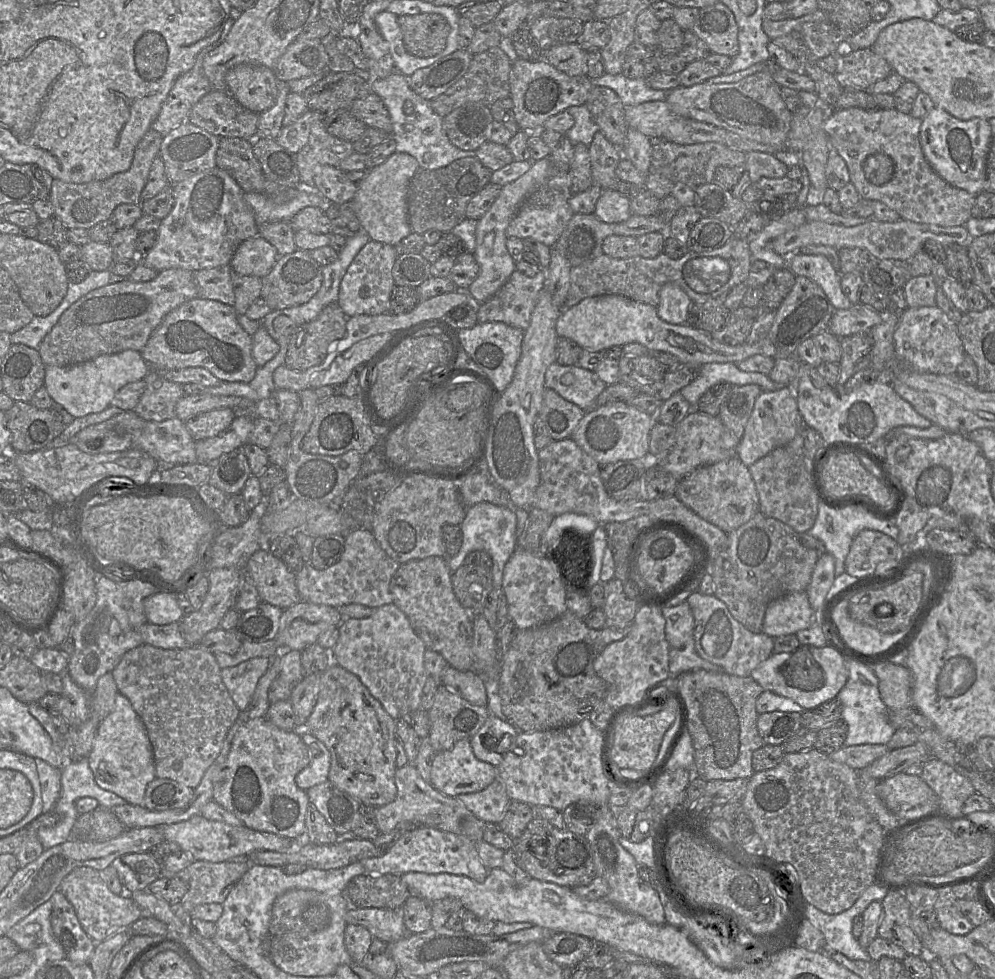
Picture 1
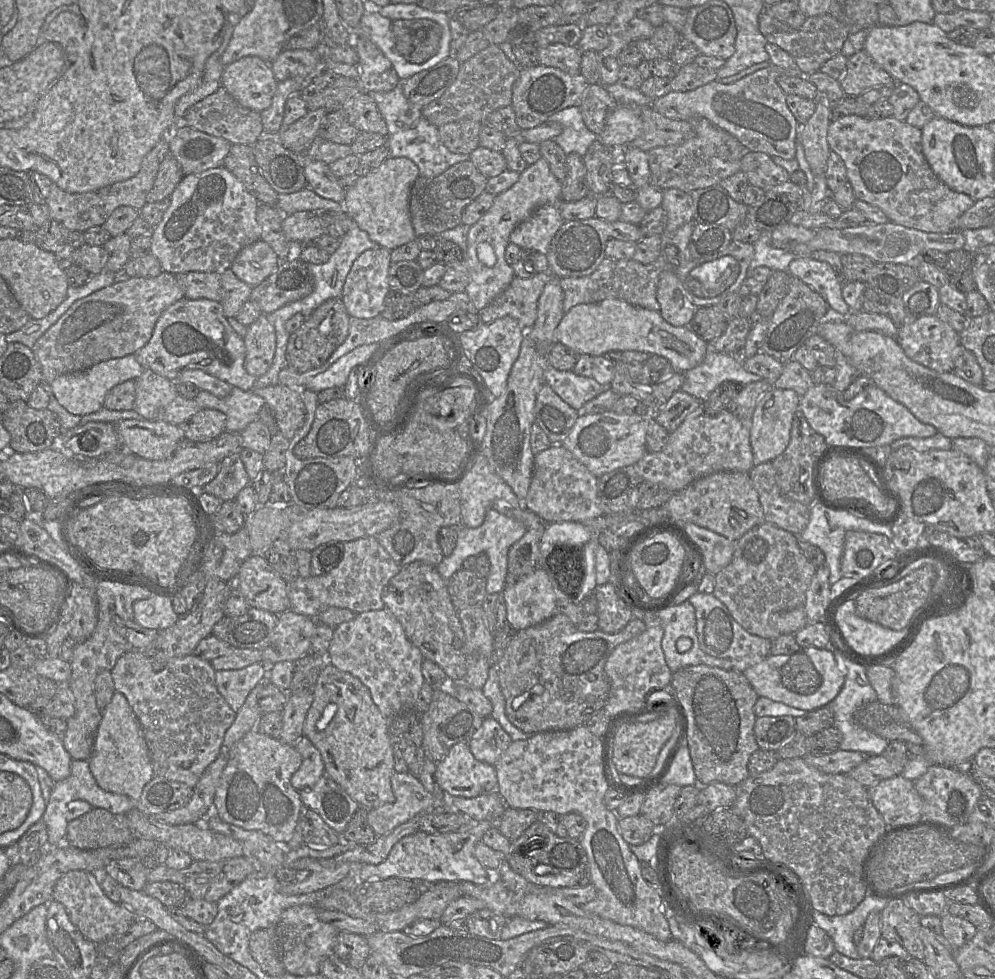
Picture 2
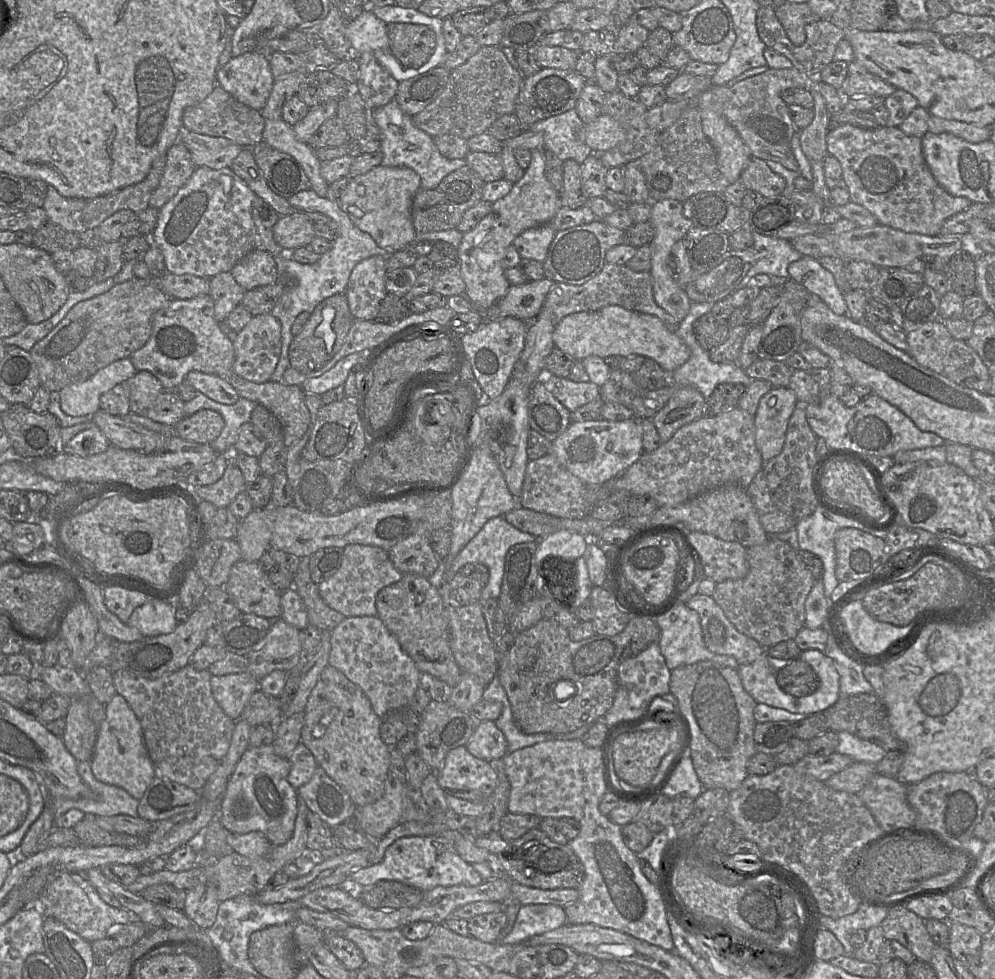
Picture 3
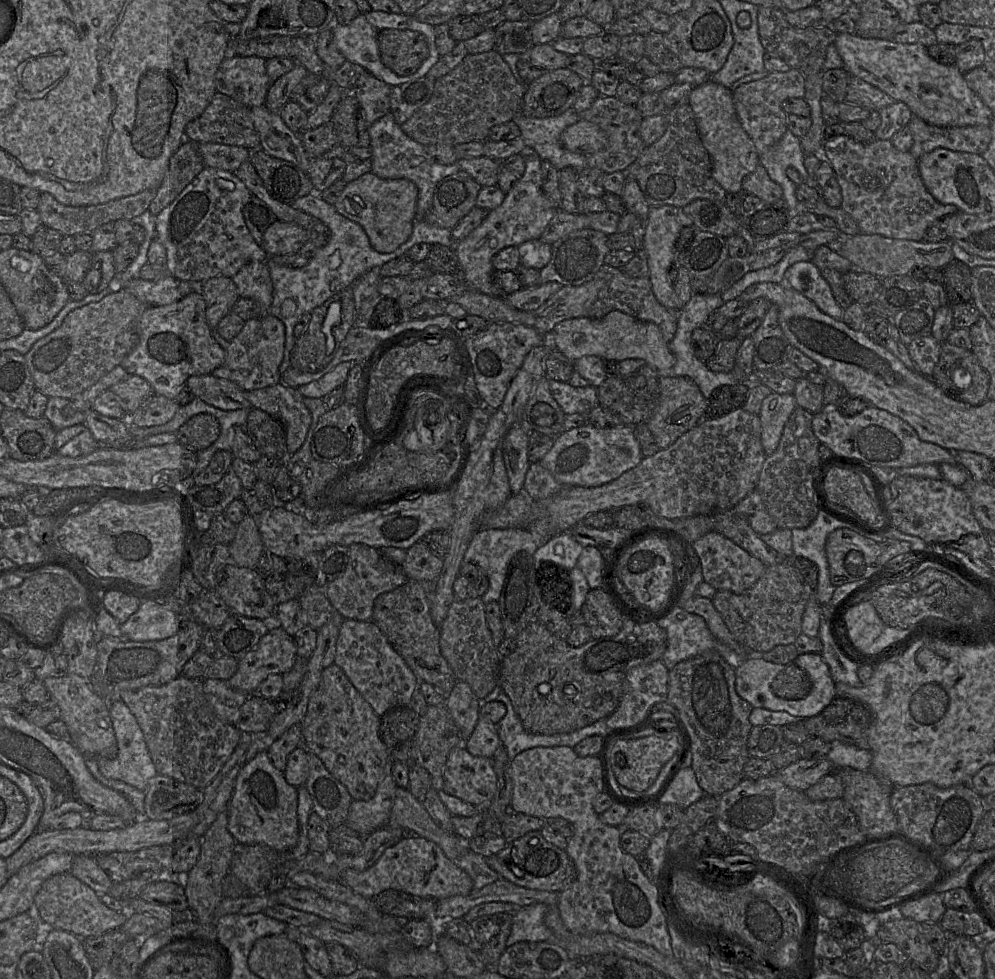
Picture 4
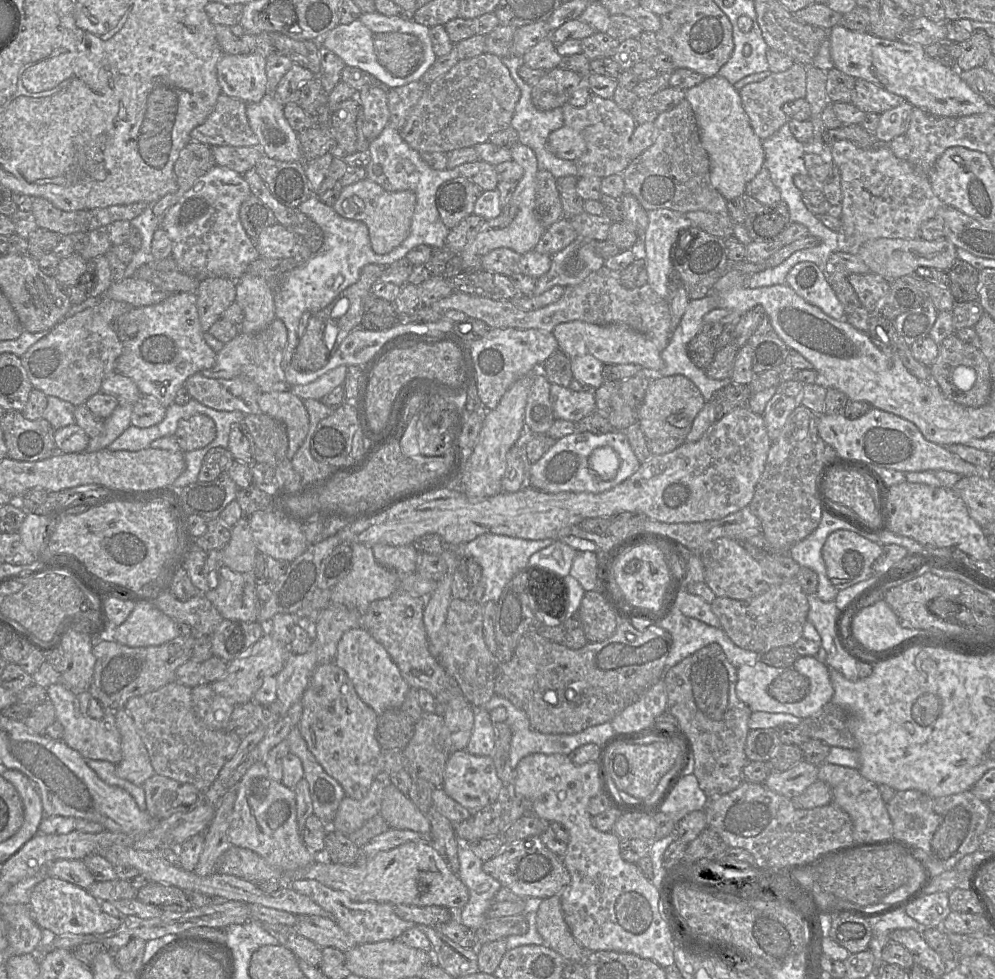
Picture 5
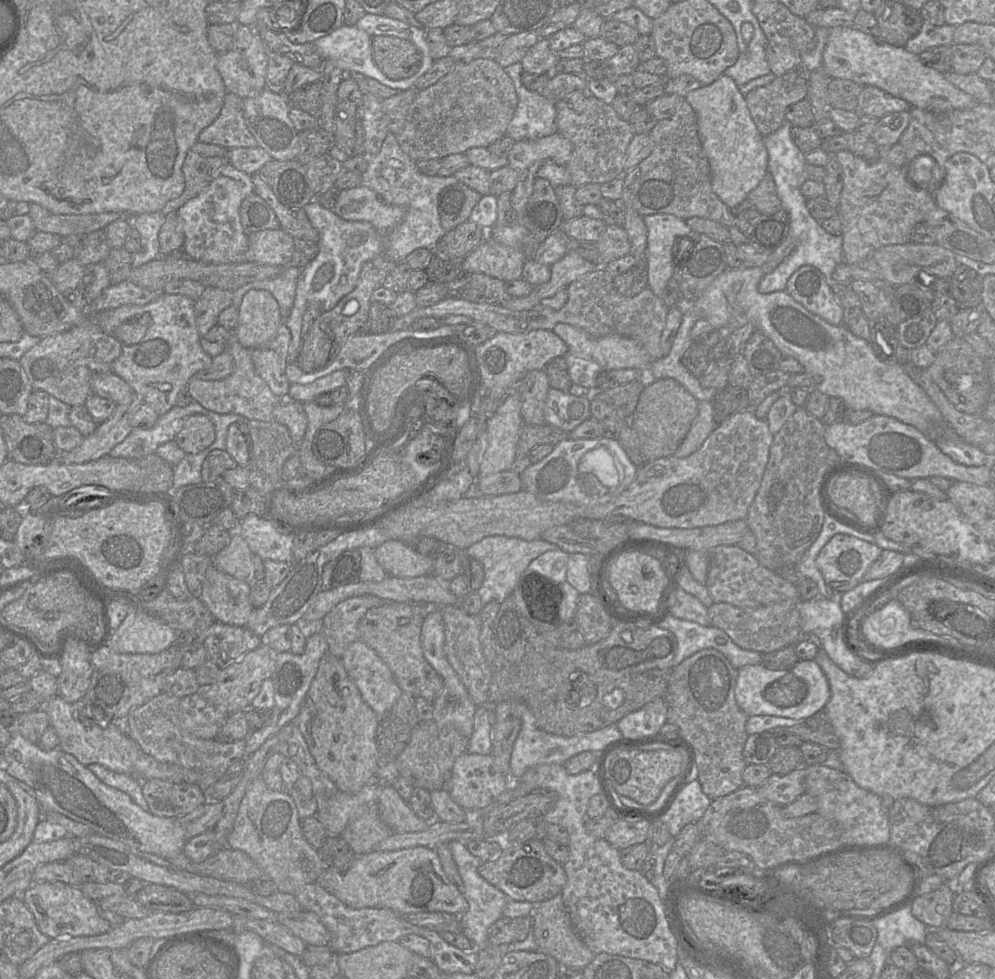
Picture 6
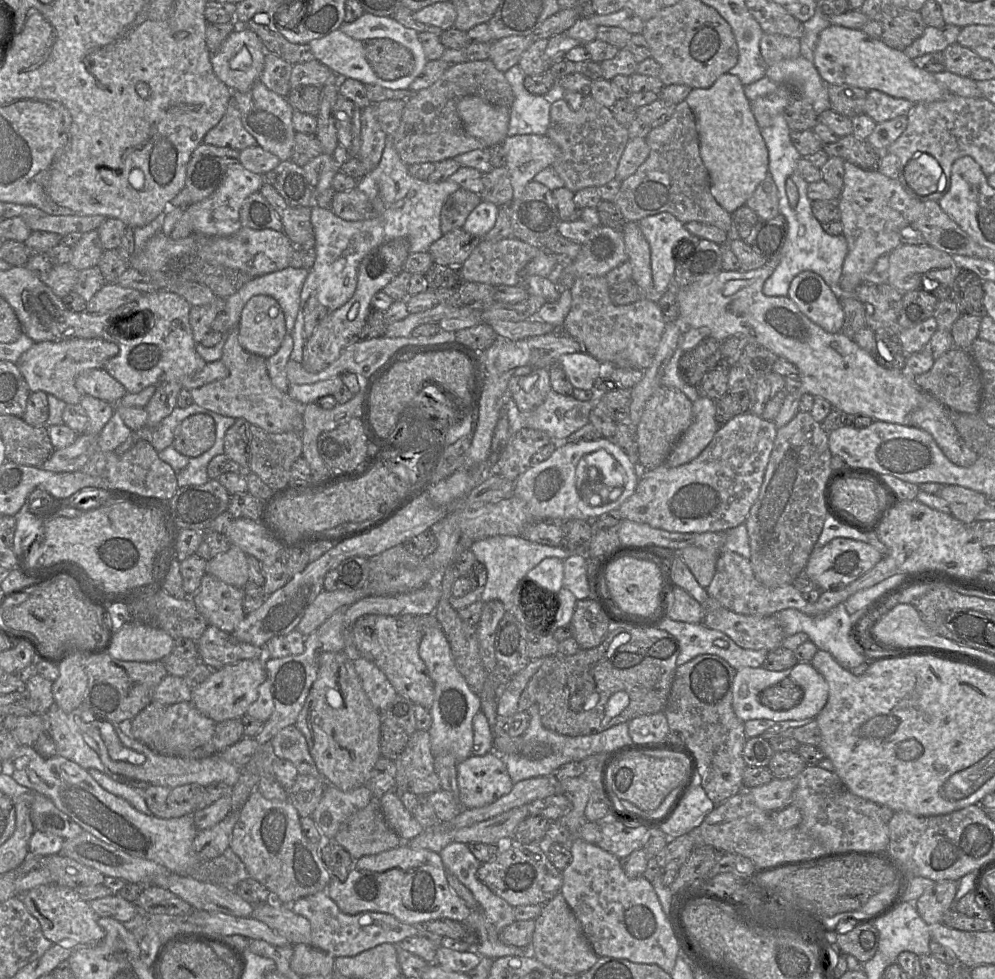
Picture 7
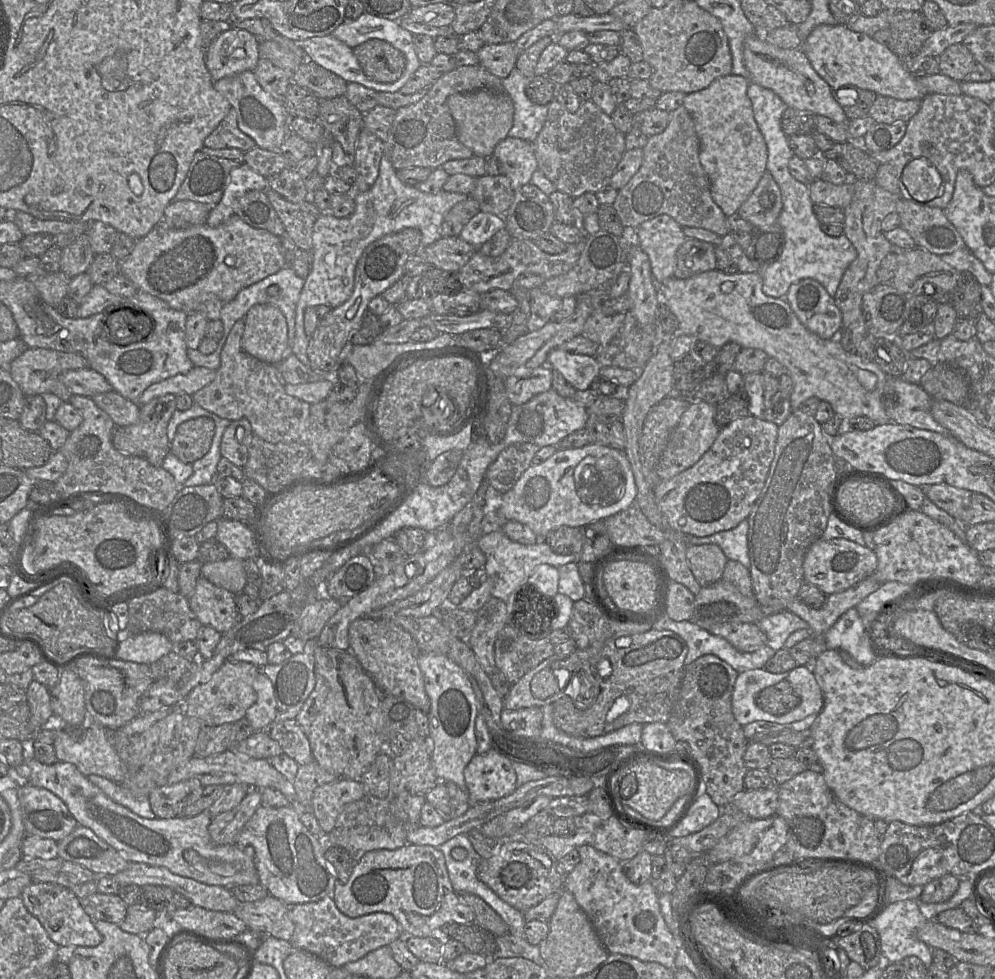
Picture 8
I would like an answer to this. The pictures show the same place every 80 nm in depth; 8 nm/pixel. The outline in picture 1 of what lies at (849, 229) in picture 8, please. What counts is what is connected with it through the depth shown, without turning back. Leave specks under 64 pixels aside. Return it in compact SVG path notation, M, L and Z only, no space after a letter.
M848 108L828 115L823 130L831 148L845 161L852 183L862 200L876 200L895 210L904 220L943 227L965 225L971 218L976 196L941 178L927 162L920 144L922 119L892 109L864 110Z

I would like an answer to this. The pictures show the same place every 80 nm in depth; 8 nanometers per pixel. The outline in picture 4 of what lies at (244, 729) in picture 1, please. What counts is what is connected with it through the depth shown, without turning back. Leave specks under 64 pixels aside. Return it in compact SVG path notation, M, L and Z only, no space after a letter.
M267 751L258 753L254 759L241 767L227 811L227 829L238 845L264 844L277 851L288 851L297 843L297 788L286 782L284 773L274 767Z

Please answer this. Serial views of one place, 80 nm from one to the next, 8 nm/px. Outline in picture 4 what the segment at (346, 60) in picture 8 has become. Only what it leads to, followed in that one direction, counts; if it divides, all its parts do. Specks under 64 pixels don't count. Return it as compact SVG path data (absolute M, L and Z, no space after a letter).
M361 13L348 25L339 25L336 22L334 22L331 28L333 32L333 39L335 45L347 61L362 66L367 72L371 73L373 76L384 81L390 86L398 86L413 79L425 76L428 73L428 71L432 68L432 66L434 66L441 57L436 48L436 45L428 44L429 56L423 62L421 67L414 74L411 74L409 76L399 76L390 69L388 69L382 63L377 42L377 34L379 30L377 30L366 20L365 14Z

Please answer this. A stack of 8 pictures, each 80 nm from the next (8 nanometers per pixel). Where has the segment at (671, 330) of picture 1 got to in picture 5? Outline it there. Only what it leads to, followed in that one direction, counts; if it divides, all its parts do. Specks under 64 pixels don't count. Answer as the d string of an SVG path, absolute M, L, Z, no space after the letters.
M570 321L556 325L552 334L558 341L560 351L571 359L592 355L603 364L638 364L643 369L652 370L660 370L663 367L661 352L655 344L645 335L625 324L597 325L583 321Z

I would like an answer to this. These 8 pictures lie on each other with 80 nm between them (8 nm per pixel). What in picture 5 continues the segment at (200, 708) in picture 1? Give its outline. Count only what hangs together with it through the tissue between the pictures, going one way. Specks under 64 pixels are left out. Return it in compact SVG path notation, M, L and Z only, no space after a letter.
M173 681L153 692L130 698L125 709L132 717L147 749L154 772L178 782L192 784L205 792L215 781L224 764L235 755L242 738L226 730L210 730L205 727L194 714L191 692L192 688Z

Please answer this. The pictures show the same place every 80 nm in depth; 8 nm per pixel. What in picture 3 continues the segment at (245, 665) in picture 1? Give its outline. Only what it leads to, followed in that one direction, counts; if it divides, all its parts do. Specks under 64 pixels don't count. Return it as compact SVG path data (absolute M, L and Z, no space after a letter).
M247 671L223 676L211 676L210 685L214 699L231 719L237 721L250 699L258 690L260 680Z

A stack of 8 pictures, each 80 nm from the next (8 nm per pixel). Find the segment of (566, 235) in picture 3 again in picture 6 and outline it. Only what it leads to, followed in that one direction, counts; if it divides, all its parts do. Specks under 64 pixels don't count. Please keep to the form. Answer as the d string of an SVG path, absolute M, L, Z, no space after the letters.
M567 252L550 267L551 277L548 282L535 286L527 296L510 298L500 305L516 311L532 310L542 299L553 297L559 290L595 269L596 264L575 252Z

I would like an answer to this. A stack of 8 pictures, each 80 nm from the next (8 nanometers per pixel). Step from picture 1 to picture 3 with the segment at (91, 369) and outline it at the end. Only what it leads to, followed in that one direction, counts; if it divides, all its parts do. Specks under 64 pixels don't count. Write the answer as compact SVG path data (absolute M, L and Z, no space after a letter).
M130 358L116 360L87 380L59 391L61 410L69 416L92 416L100 409L100 397L137 373Z

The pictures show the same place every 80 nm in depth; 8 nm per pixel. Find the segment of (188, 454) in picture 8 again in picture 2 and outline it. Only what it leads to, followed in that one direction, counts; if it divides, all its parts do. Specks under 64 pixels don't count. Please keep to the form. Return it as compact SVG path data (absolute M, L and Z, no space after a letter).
M200 409L182 422L180 430L185 439L194 442L210 441L225 431L227 416L216 409Z

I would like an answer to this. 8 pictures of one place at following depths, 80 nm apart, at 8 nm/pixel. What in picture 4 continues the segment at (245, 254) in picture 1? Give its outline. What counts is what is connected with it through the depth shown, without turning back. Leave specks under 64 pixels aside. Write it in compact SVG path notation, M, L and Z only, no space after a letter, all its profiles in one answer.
M250 261L231 278L240 297L255 301L260 307L260 315L269 313L273 301L273 283L266 261Z

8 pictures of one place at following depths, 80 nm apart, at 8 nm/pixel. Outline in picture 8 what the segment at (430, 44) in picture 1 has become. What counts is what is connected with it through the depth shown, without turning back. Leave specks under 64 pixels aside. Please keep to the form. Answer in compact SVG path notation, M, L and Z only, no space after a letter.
M369 39L356 46L353 53L365 76L378 83L393 83L403 74L404 54L390 43Z

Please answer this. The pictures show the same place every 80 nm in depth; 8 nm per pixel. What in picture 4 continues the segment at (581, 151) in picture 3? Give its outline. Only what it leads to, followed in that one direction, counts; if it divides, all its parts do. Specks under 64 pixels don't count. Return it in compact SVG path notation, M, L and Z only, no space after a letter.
M570 108L560 115L547 118L529 117L519 111L512 120L519 127L520 137L524 140L526 146L533 148L542 161L549 161L559 171L566 167L572 167L579 172L586 167L587 156L568 151L560 141L562 132L580 120L579 114L574 108Z

